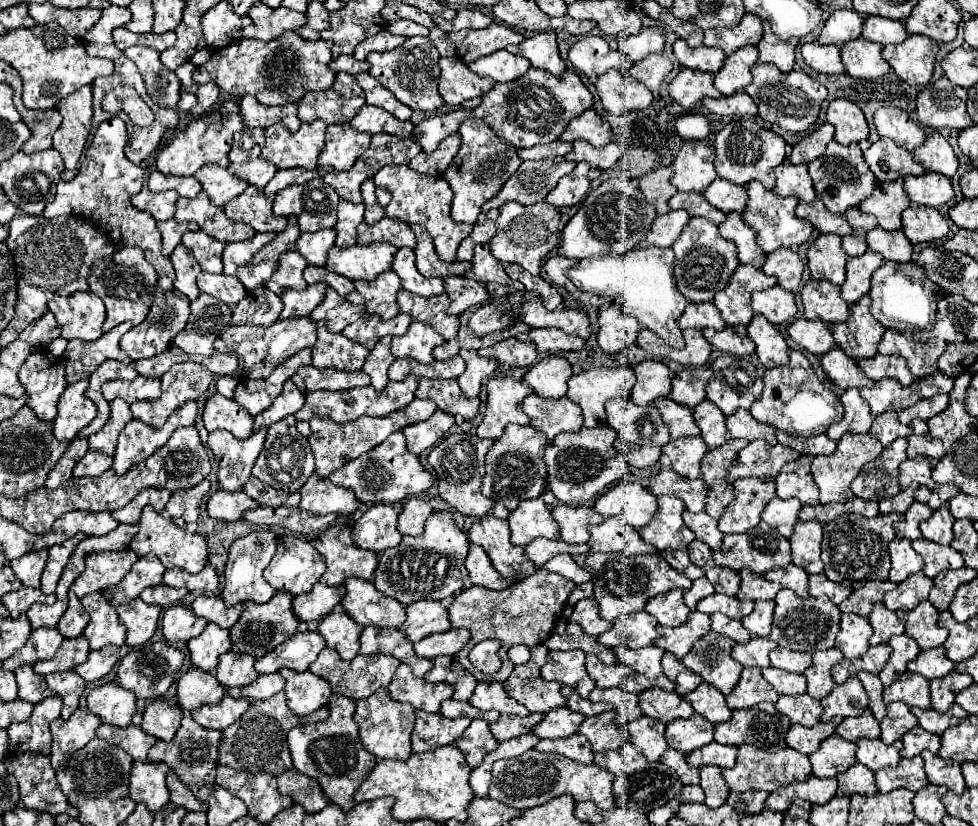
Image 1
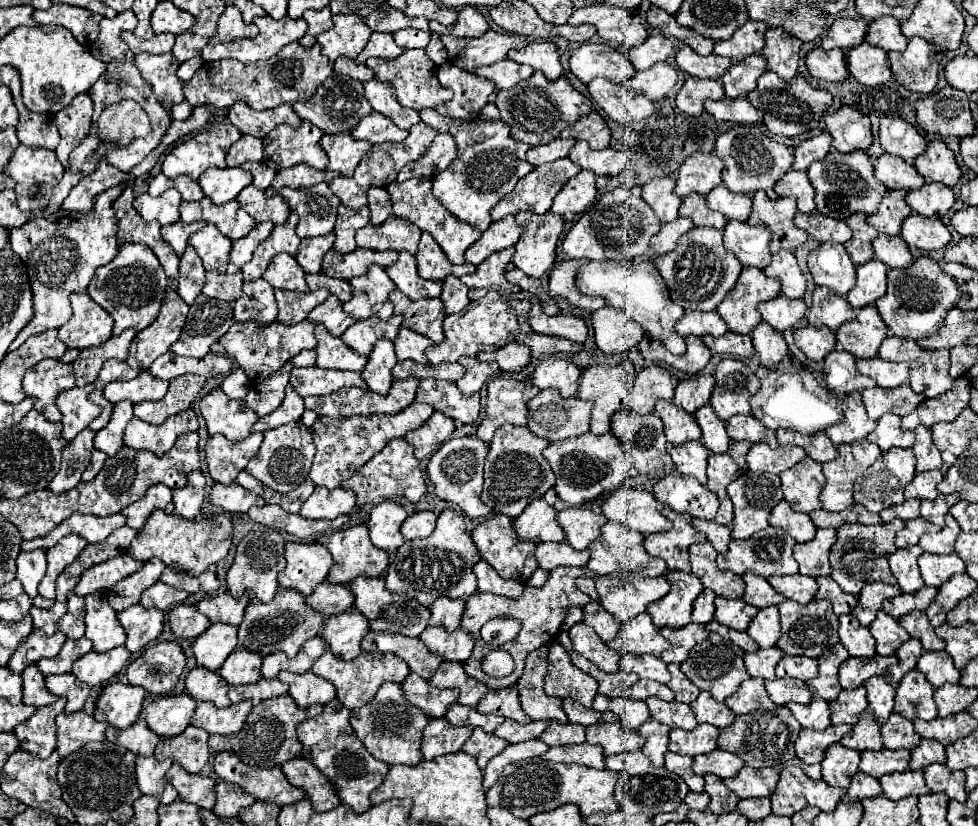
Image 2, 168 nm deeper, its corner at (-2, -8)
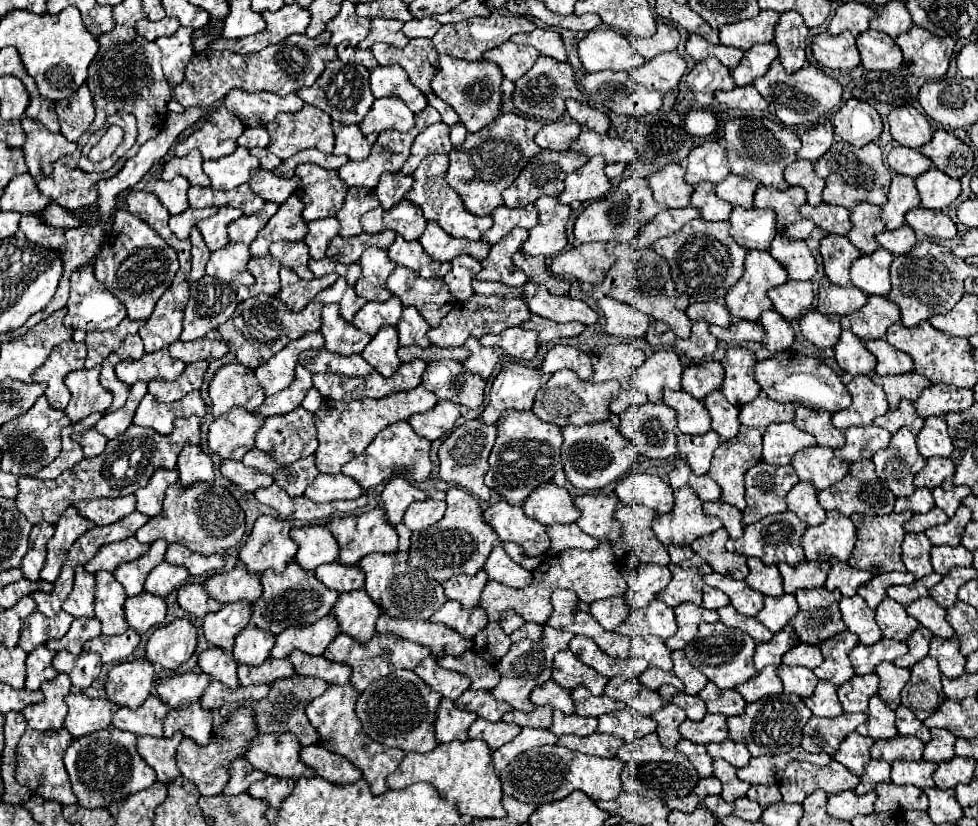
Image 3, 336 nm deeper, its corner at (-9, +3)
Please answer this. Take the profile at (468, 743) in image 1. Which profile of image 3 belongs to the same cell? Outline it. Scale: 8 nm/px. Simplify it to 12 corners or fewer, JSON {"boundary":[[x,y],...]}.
{"boundary":[[476,719],[470,739],[482,739],[494,751],[522,729],[512,723]]}

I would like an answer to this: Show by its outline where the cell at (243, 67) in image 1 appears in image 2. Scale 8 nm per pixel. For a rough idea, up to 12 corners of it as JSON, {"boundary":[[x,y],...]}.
{"boundary":[[299,42],[263,62],[203,62],[193,106],[255,110],[309,100],[333,62]]}

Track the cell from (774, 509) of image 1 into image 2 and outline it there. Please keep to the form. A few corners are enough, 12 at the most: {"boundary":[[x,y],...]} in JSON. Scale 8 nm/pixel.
{"boundary":[[785,500],[773,508],[769,522],[797,542],[817,532],[809,514],[795,512]]}

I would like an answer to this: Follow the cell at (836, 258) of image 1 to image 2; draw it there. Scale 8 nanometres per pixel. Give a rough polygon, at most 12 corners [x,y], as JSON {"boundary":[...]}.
{"boundary":[[841,244],[809,254],[817,286],[845,296],[855,266]]}

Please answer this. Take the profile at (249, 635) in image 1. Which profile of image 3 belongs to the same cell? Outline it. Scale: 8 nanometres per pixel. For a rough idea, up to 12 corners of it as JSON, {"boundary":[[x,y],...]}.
{"boundary":[[296,563],[264,571],[252,625],[274,635],[326,617],[338,601]]}

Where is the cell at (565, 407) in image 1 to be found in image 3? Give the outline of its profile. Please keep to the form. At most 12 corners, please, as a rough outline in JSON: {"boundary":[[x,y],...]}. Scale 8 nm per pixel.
{"boundary":[[556,371],[532,411],[558,427],[610,417],[618,383]]}

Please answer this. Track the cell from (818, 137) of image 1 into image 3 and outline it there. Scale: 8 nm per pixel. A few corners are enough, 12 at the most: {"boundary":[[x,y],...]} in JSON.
{"boundary":[[830,121],[808,129],[798,157],[814,163],[834,145]]}

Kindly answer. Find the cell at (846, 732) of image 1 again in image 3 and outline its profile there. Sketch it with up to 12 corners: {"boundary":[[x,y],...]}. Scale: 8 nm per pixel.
{"boundary":[[870,697],[868,721],[856,731],[872,739],[898,735],[894,711]]}

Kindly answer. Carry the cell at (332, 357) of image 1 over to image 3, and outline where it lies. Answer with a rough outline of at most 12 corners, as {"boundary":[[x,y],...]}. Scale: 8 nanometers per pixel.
{"boundary":[[336,305],[322,309],[326,349],[344,357],[362,353],[370,335],[344,323]]}

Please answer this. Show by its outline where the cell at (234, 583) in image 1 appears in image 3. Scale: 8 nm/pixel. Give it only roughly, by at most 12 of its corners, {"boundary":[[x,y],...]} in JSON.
{"boundary":[[258,517],[240,549],[250,573],[284,571],[298,551],[290,521]]}

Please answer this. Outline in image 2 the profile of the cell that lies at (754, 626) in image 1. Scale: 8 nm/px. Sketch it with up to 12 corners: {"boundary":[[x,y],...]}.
{"boundary":[[767,606],[751,620],[747,634],[759,648],[781,638],[779,608]]}

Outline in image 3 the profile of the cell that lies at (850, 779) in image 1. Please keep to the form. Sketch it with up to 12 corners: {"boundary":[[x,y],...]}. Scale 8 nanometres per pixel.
{"boundary":[[870,761],[860,777],[856,795],[864,795],[876,783],[890,783],[890,763]]}

